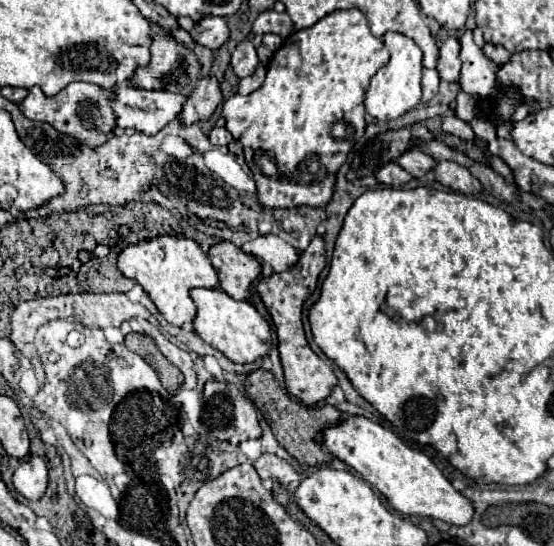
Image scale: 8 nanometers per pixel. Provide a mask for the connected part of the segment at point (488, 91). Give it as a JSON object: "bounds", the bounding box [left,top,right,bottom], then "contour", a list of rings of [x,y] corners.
{"bounds":[459,29,499,99],"contour":[[[467,29],[461,37],[461,61],[463,61],[461,77],[459,77],[461,91],[477,99],[493,97],[499,89],[495,81],[497,65],[489,61],[485,55],[481,55],[481,49],[473,41],[471,29]]]}

